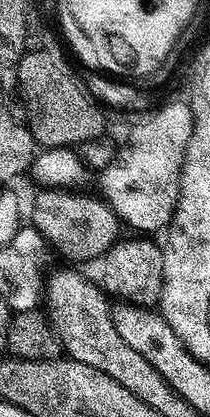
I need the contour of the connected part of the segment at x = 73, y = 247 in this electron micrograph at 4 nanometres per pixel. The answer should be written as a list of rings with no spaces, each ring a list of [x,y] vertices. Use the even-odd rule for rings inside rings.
[[[42,187],[34,197],[34,210],[30,217],[33,228],[42,235],[42,240],[54,245],[66,257],[74,261],[97,262],[106,256],[115,242],[119,240],[120,218],[105,200],[97,201],[82,191],[67,191]],[[54,244],[54,245],[53,245]]]

